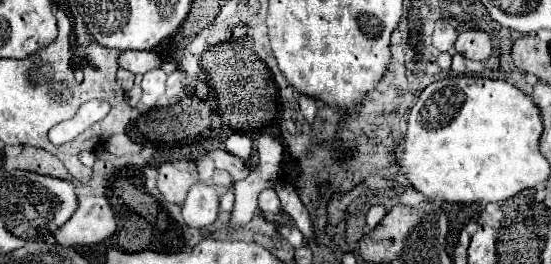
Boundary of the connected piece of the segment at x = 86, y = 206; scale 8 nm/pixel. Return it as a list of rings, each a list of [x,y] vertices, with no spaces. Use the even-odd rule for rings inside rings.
[[[81,195],[71,219],[55,231],[61,245],[93,245],[111,237],[117,229],[117,219],[105,195]]]

